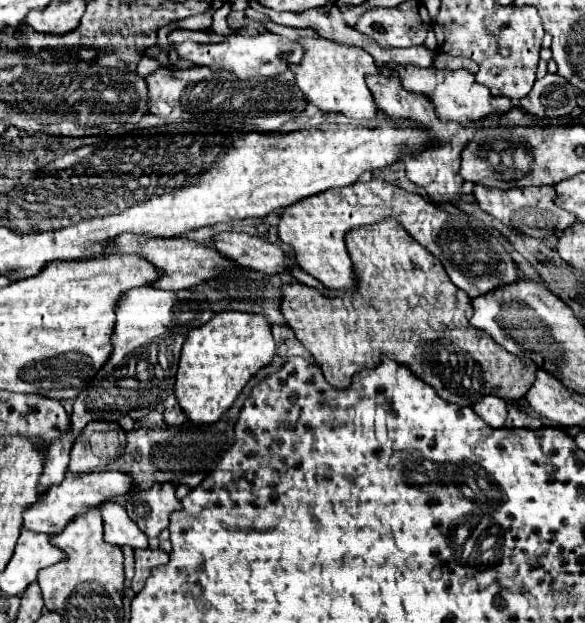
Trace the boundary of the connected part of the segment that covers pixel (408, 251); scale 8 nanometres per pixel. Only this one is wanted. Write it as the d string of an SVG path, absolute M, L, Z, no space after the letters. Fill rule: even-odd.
M383 219L371 227L357 227L347 233L347 251L353 261L353 273L357 287L353 291L315 289L305 283L281 285L281 313L295 337L319 363L325 379L335 387L347 387L351 377L363 367L375 367L381 355L393 361L405 363L419 379L429 383L445 401L457 405L475 405L487 395L501 397L505 401L519 401L535 381L537 365L527 359L509 353L491 335L469 325L473 315L471 299L459 287L449 281L441 261L431 255L423 245L415 243L395 219Z

